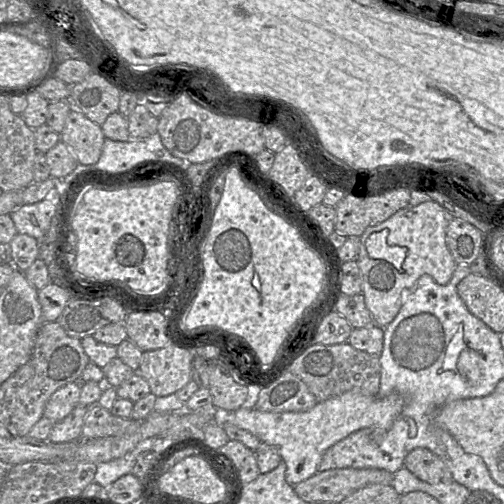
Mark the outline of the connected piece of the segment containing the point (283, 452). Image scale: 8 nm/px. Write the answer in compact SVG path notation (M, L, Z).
M345 392L337 397L318 402L308 411L261 412L256 408L241 407L235 412L222 413L221 419L252 433L261 443L274 446L286 463L286 481L295 486L318 472L318 466L324 453L335 443L360 429L389 430L404 407L405 399L398 393L392 393L384 398L377 398L376 396L365 396L355 392Z

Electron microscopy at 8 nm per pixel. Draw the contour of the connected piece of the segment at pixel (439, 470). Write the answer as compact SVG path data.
M427 448L413 449L404 459L404 467L429 484L445 484L453 480L442 459Z

